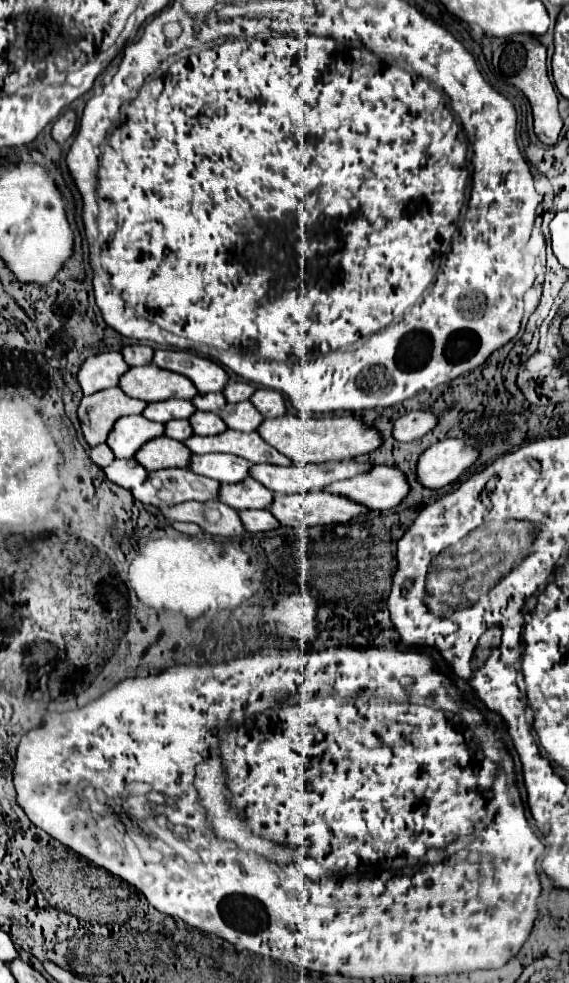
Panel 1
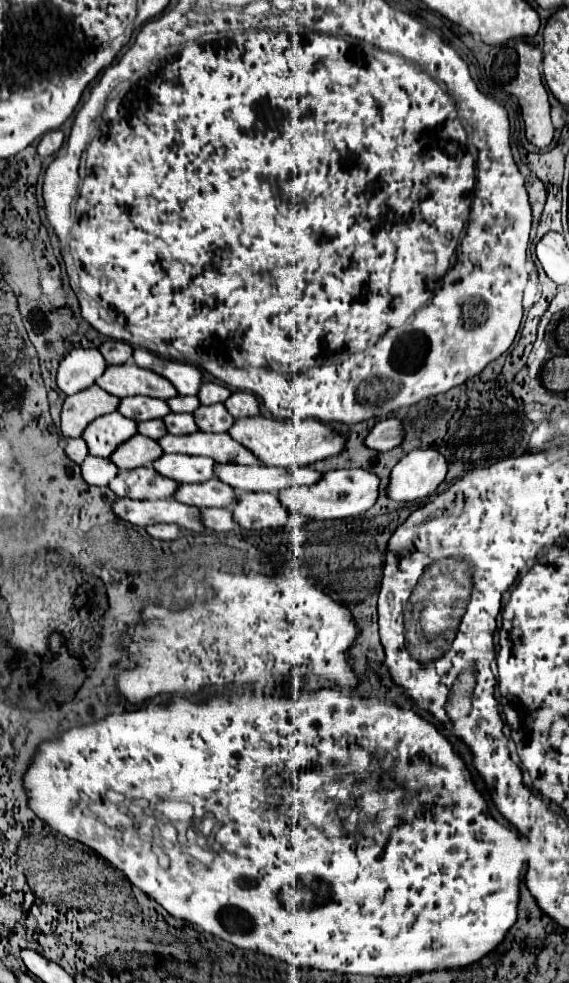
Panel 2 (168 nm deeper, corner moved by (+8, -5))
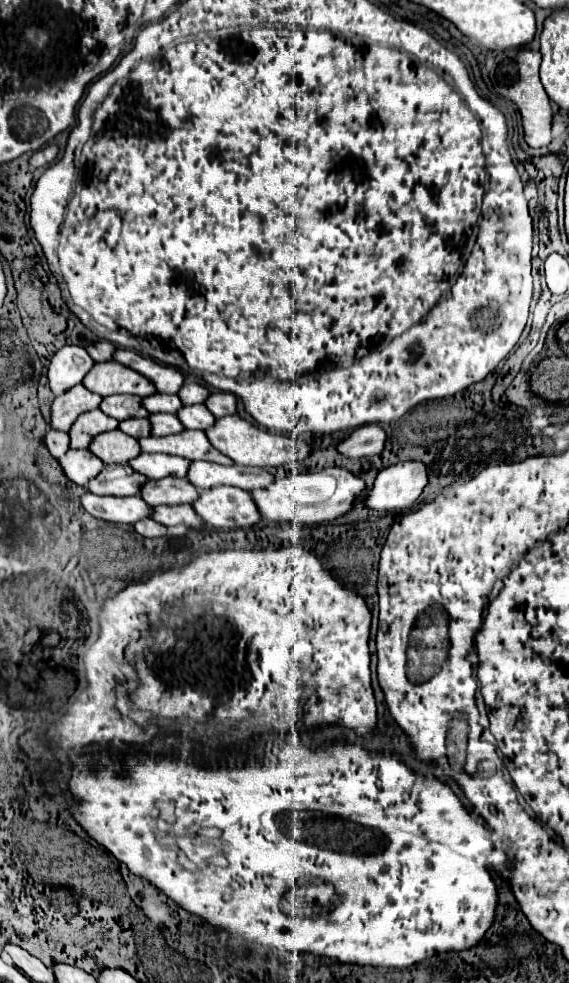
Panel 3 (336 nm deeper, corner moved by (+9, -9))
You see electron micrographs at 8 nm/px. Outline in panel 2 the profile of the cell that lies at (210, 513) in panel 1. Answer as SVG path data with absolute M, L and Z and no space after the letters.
M119 498L113 504L113 512L135 526L151 526L151 524L179 524L179 528L187 528L193 532L205 532L203 522L199 520L201 510L197 506L181 504L177 500L131 500Z

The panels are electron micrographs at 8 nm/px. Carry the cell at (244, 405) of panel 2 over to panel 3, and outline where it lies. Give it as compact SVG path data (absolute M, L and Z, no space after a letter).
M212 392L204 406L216 416L216 418L222 418L222 416L228 416L228 414L236 414L236 396L230 394L230 392Z

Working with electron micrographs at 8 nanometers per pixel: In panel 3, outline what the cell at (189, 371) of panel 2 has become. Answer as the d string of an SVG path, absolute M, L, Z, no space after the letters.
M116 348L114 352L114 360L136 370L138 374L146 376L158 392L164 392L164 394L176 394L180 390L180 386L184 384L184 378L182 374L172 368L172 366L162 366L150 358L144 358L140 354L136 354L134 350L126 350L126 348Z

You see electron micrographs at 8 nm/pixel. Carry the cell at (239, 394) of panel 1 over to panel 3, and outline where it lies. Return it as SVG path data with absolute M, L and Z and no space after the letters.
M188 382L178 390L178 398L182 400L182 404L202 404L202 400L206 400L208 394L208 388L196 382Z

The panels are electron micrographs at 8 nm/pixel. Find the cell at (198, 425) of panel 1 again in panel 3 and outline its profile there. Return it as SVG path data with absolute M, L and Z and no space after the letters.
M150 414L148 420L150 420L150 434L154 436L168 436L184 430L176 414Z

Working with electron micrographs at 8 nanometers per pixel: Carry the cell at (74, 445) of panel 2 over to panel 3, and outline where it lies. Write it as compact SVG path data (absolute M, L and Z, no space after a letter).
M48 430L46 436L44 436L44 444L46 448L50 450L50 454L54 458L60 458L68 448L70 448L70 440L68 440L68 434L66 432L58 432L58 430Z

